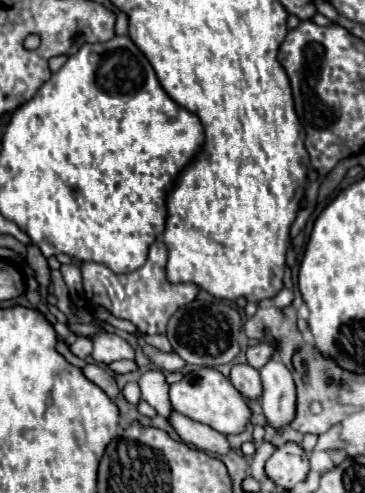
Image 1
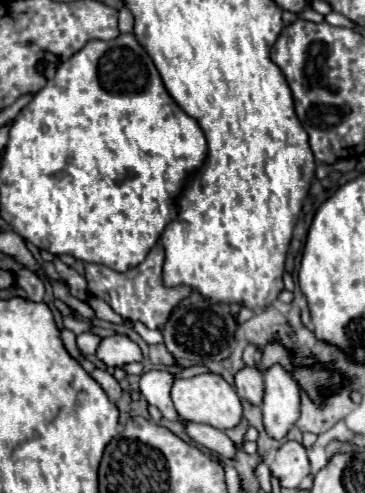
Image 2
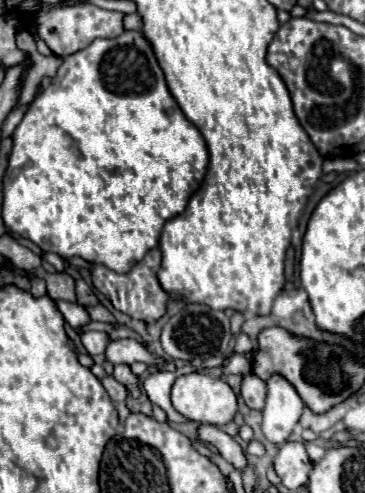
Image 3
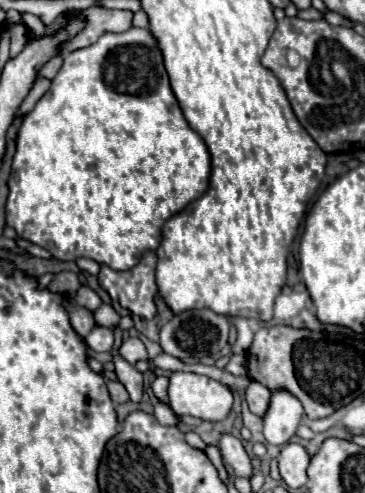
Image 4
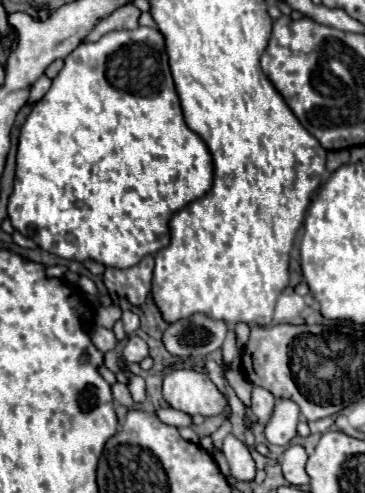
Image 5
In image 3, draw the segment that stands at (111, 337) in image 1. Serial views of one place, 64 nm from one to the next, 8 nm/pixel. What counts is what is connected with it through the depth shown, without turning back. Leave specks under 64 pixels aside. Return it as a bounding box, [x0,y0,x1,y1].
[104,338,162,364]

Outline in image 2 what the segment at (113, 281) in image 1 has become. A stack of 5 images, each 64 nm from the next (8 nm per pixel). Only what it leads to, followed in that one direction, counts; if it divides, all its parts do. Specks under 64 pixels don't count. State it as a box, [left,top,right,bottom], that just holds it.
[84,242,192,330]

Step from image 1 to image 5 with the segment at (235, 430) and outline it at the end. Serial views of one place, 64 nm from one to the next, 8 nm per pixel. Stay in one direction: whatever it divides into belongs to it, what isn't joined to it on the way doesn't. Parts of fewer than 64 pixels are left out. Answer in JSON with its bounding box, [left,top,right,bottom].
[162,370,228,416]

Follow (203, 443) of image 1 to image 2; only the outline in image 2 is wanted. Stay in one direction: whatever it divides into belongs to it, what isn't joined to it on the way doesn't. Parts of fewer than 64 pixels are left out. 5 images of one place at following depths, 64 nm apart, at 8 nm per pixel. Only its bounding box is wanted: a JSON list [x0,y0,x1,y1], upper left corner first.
[184,422,236,458]

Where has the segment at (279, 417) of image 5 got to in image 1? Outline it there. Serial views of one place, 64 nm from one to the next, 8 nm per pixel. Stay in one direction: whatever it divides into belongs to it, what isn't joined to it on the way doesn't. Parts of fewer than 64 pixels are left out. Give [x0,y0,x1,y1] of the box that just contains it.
[260,358,296,426]

